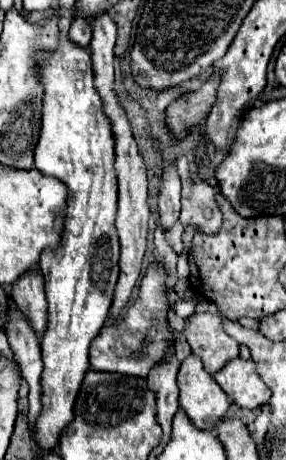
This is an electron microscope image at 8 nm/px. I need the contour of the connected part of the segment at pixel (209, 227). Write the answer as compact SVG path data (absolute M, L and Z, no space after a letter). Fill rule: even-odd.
M181 156L176 161L176 167L182 183L179 221L183 227L193 227L195 233L215 235L223 219L215 203L215 189L201 179L194 182L194 172L187 156Z

